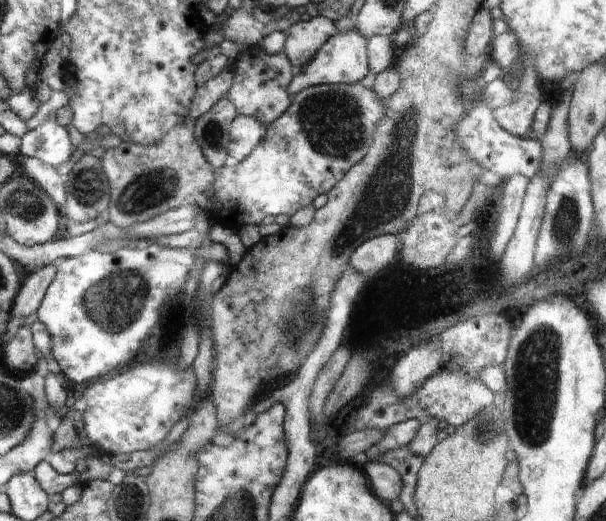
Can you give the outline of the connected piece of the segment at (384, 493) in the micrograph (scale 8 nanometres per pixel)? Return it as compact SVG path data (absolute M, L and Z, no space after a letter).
M381 461L367 463L363 467L367 480L373 492L385 503L395 501L402 492L403 480L400 474L390 466Z

